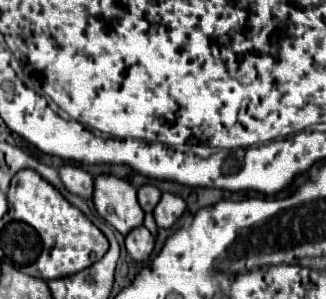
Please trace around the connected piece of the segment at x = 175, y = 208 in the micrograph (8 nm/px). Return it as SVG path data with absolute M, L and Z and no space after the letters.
M163 193L161 201L153 209L153 217L155 217L157 227L169 229L181 217L183 211L185 211L185 201L181 197L173 193Z

